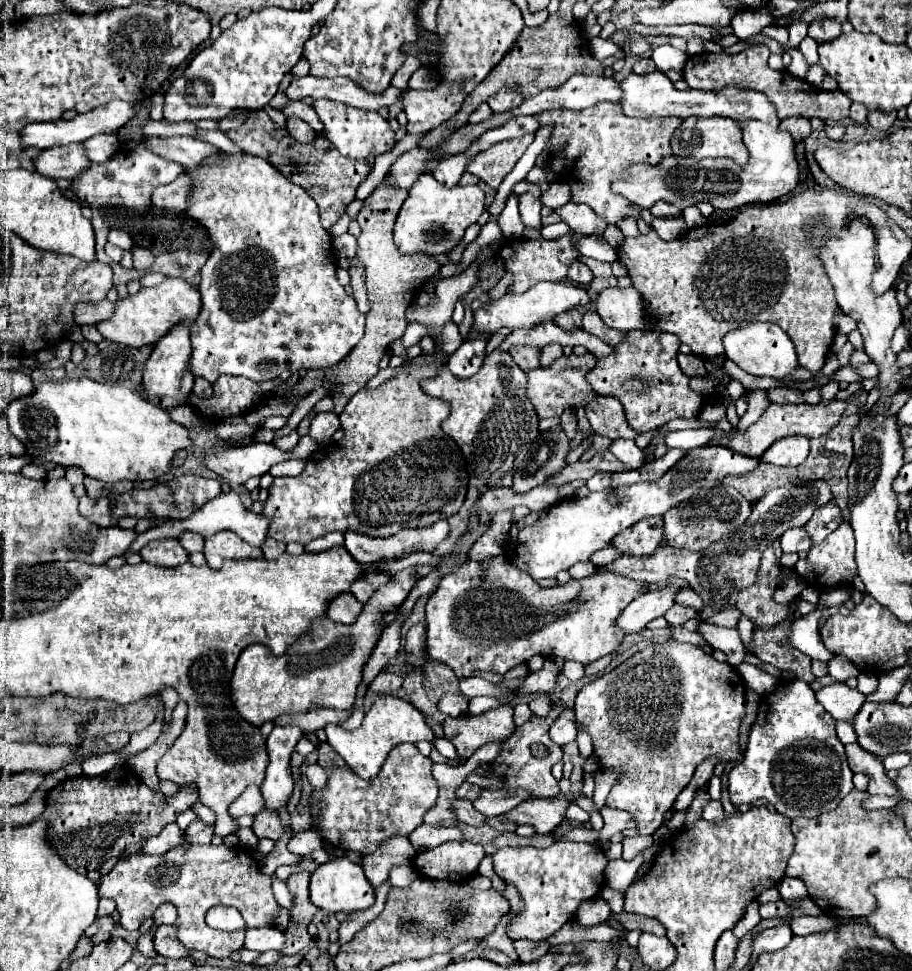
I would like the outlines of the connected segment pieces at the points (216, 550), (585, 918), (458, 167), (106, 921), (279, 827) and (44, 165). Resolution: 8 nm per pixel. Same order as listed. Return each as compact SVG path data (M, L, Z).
M223 530L223 532L217 532L217 534L209 536L209 538L205 538L203 554L205 554L205 560L207 560L207 564L211 568L219 568L223 558L233 558L233 560L263 558L261 548L247 544L243 538L239 538L231 530Z
M593 898L589 902L583 902L575 914L575 920L581 926L595 926L601 924L603 920L607 920L607 916L611 914L609 904L603 898Z
M457 154L457 156L449 156L447 160L439 162L439 166L435 168L433 176L439 184L451 188L451 186L457 186L459 178L463 176L465 172L465 164L467 164L467 156L465 154Z
M107 916L107 918L97 918L87 930L85 930L85 936L93 936L93 934L97 934L99 930L103 930L103 932L113 932L113 920L111 920L111 916Z
M263 810L261 814L257 814L253 822L253 832L257 838L271 838L271 840L279 840L285 832L291 832L291 836L295 836L295 830L291 826L283 826L275 810Z
M83 144L47 148L35 160L35 168L43 176L53 178L53 180L59 180L59 178L75 180L89 166L91 166L91 160L87 158Z

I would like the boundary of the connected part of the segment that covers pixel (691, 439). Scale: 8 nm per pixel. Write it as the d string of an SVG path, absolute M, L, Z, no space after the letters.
M675 430L665 434L665 446L667 448L683 448L683 450L693 450L699 446L705 446L713 436L723 436L721 430Z

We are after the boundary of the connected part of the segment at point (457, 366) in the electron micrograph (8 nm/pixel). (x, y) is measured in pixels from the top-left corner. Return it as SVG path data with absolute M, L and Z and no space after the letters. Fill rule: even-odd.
M473 338L473 340L465 340L461 344L461 348L449 356L449 370L457 376L457 378L469 378L473 374L477 374L477 370L483 364L485 358L485 346L487 346L487 338Z

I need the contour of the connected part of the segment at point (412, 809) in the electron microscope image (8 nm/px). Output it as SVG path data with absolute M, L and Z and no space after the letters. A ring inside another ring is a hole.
M401 744L389 752L381 774L373 782L365 782L349 768L327 768L327 784L311 792L309 808L319 806L319 816L313 816L313 828L333 848L371 854L393 834L409 836L423 816L437 804L439 784L431 776L431 758L423 756L417 746Z

